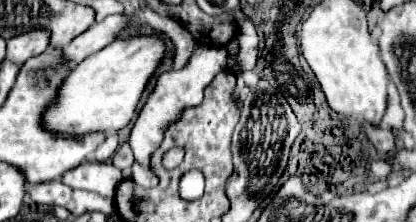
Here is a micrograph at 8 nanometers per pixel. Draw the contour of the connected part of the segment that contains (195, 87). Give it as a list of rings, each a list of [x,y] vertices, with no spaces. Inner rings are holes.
[[[197,46],[193,56],[189,58],[189,62],[181,70],[167,70],[167,72],[157,76],[155,88],[153,88],[151,96],[147,98],[145,106],[141,108],[141,112],[133,124],[131,136],[129,136],[135,160],[139,160],[145,168],[149,168],[147,160],[157,150],[157,146],[163,138],[165,126],[175,122],[187,106],[201,104],[201,92],[211,84],[215,74],[219,74],[225,68],[227,68],[227,48],[223,48],[223,46]]]

